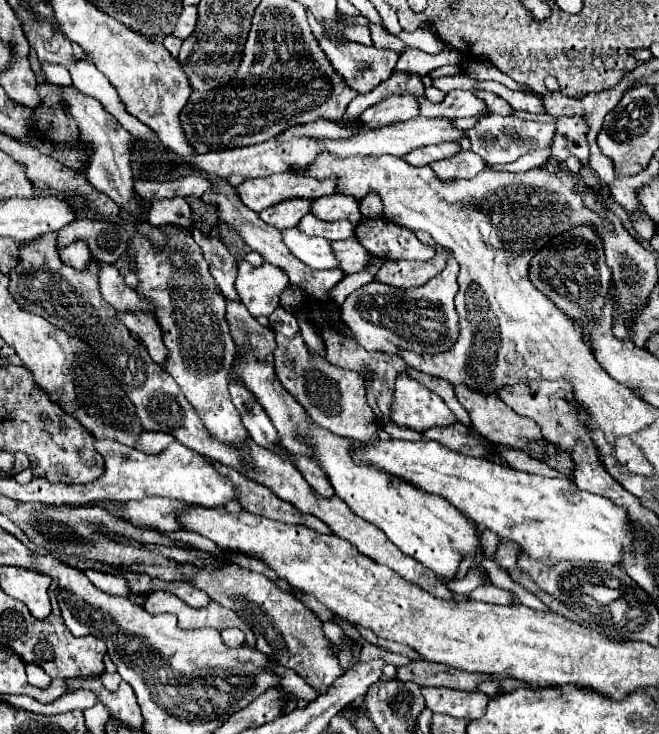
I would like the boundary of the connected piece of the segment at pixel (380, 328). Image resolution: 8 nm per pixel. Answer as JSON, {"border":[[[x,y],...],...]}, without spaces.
{"border":[[[449,254],[447,268],[431,278],[427,284],[401,290],[389,284],[371,282],[347,296],[341,306],[341,320],[353,330],[355,340],[365,350],[379,350],[389,354],[399,354],[401,350],[413,350],[417,354],[441,354],[453,348],[459,336],[459,316],[453,304],[457,294],[459,264]]]}

